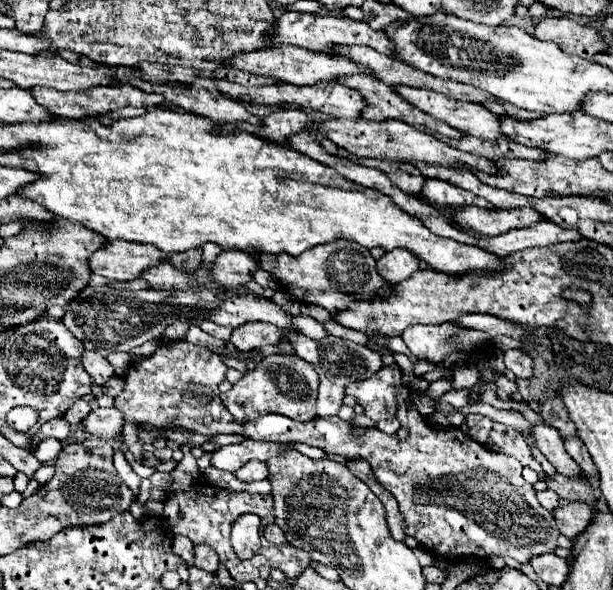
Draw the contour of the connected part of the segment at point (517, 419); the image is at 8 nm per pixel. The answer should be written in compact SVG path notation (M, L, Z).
M477 402L476 404L470 404L462 408L457 409L459 412L467 417L469 414L481 414L487 416L494 422L502 423L508 426L512 426L519 432L523 430L531 430L531 424L524 418L520 412L498 410L489 404Z

